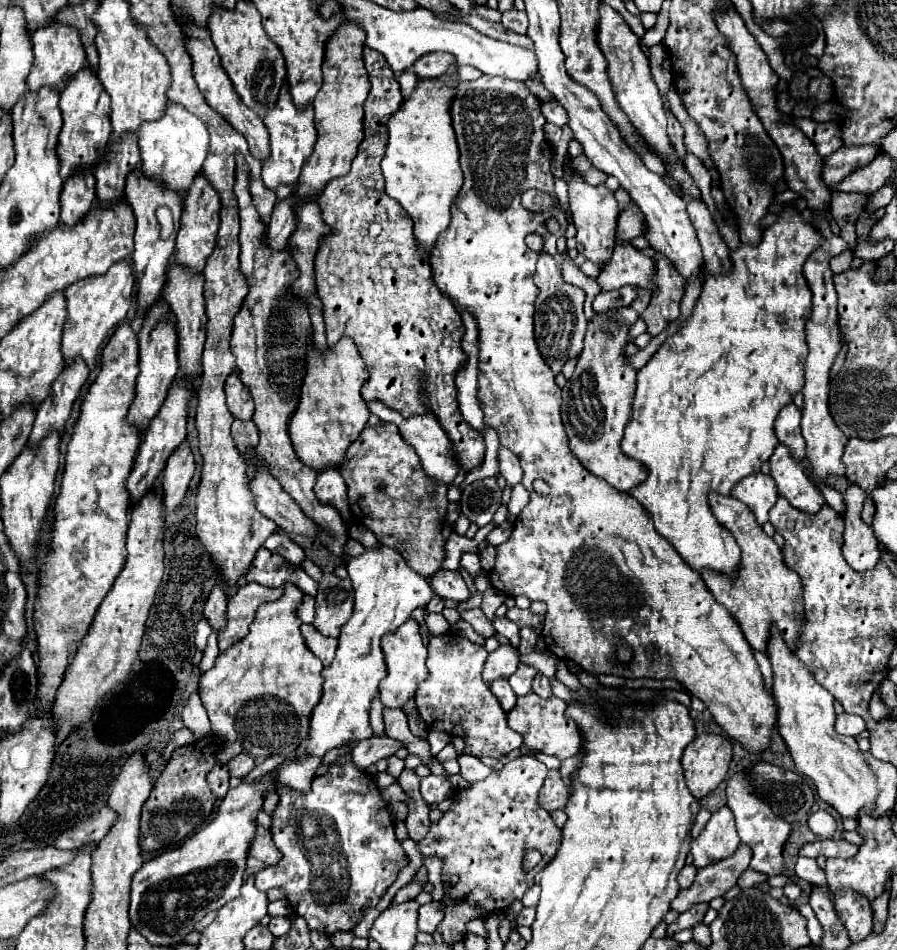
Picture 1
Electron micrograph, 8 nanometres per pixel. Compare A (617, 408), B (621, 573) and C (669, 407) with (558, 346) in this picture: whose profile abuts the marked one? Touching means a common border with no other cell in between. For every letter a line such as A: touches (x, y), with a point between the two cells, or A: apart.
A: touches (584, 338)
B: touches (534, 307)
C: apart

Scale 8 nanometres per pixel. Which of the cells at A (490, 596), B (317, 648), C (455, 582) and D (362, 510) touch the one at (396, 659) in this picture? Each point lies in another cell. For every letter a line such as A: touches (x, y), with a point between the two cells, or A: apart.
A: apart
B: apart
C: apart
D: apart

